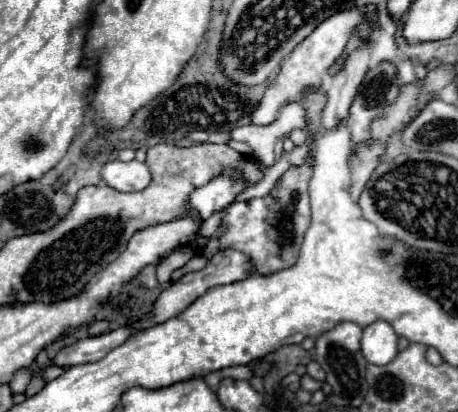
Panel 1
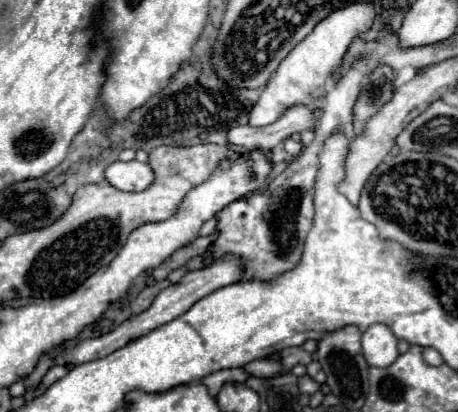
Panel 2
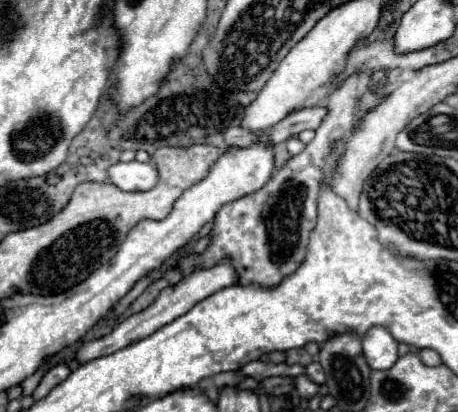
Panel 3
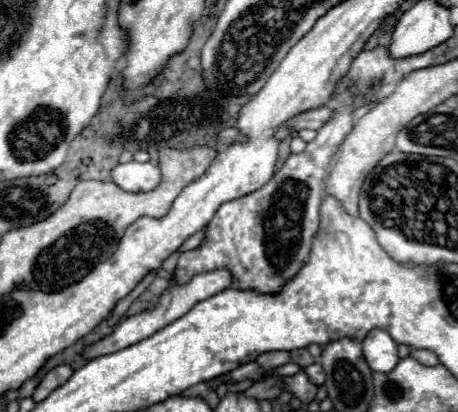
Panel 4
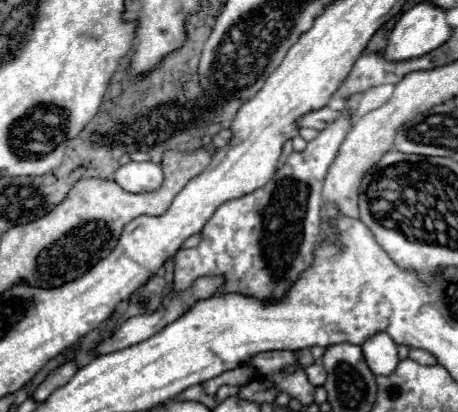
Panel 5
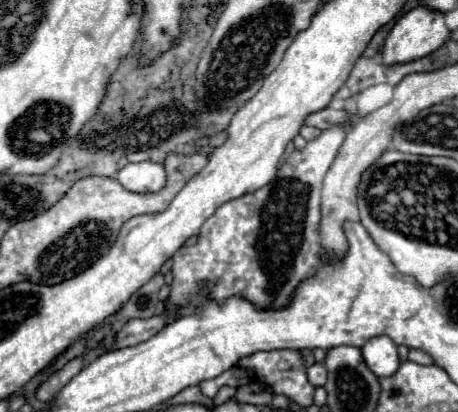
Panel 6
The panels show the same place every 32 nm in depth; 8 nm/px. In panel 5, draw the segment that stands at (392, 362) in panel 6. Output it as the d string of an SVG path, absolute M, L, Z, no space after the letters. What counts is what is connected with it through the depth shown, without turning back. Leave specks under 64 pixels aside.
M376 332L362 344L364 360L374 374L392 374L396 370L398 350L394 340L386 332Z

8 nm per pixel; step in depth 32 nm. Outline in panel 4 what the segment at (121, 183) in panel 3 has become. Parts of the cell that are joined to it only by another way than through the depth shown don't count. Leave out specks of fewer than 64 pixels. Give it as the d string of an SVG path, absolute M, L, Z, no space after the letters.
M128 162L128 164L118 164L110 172L112 182L126 192L148 192L154 190L160 184L160 170L156 164L150 162Z

